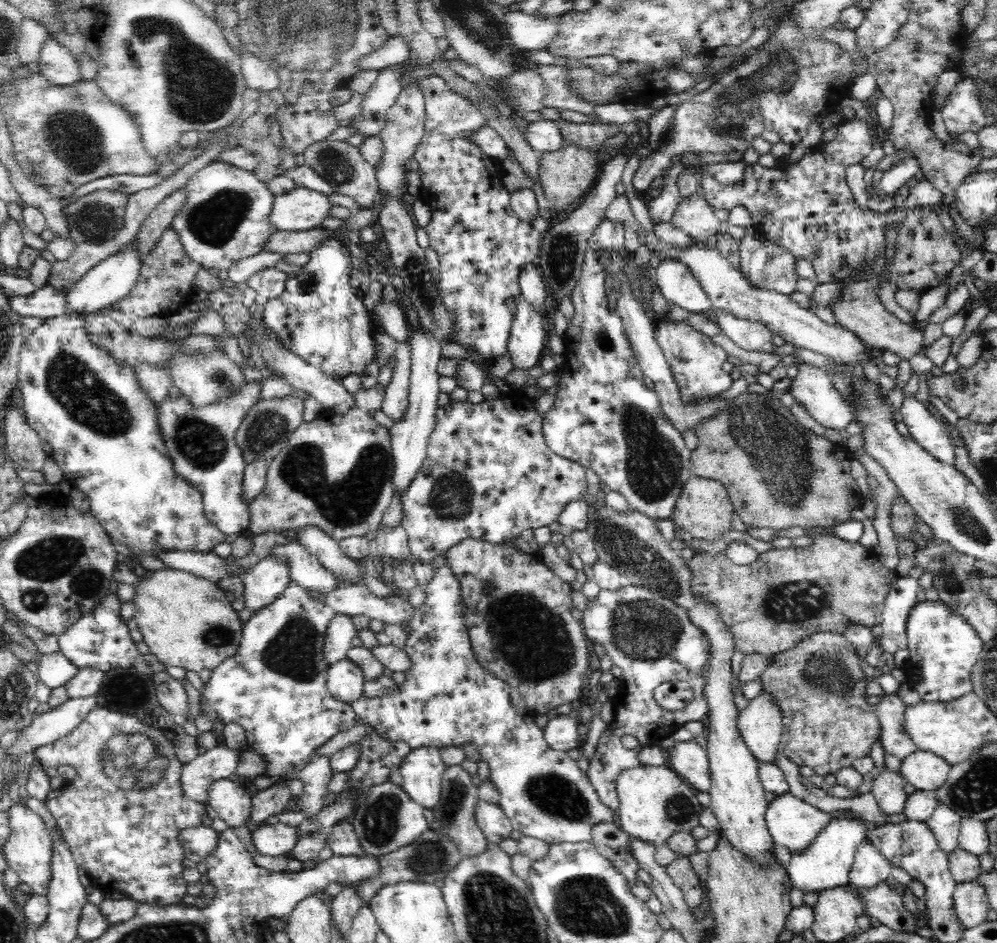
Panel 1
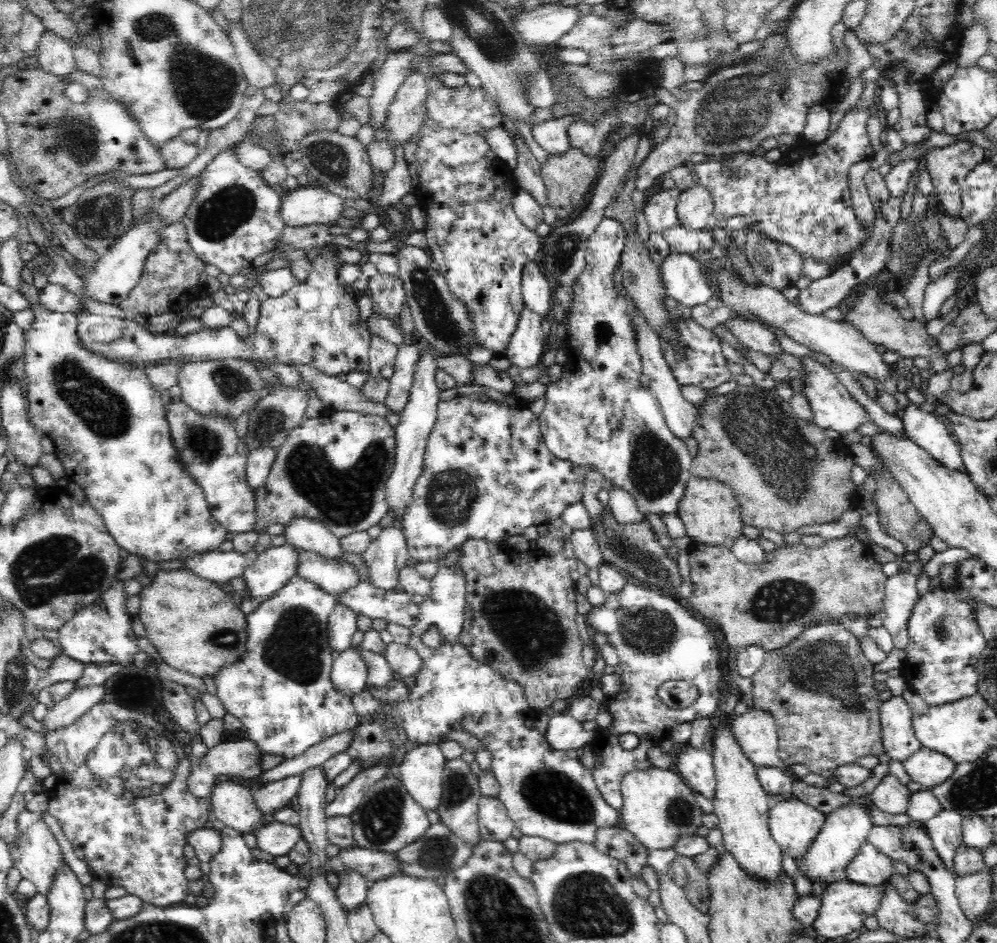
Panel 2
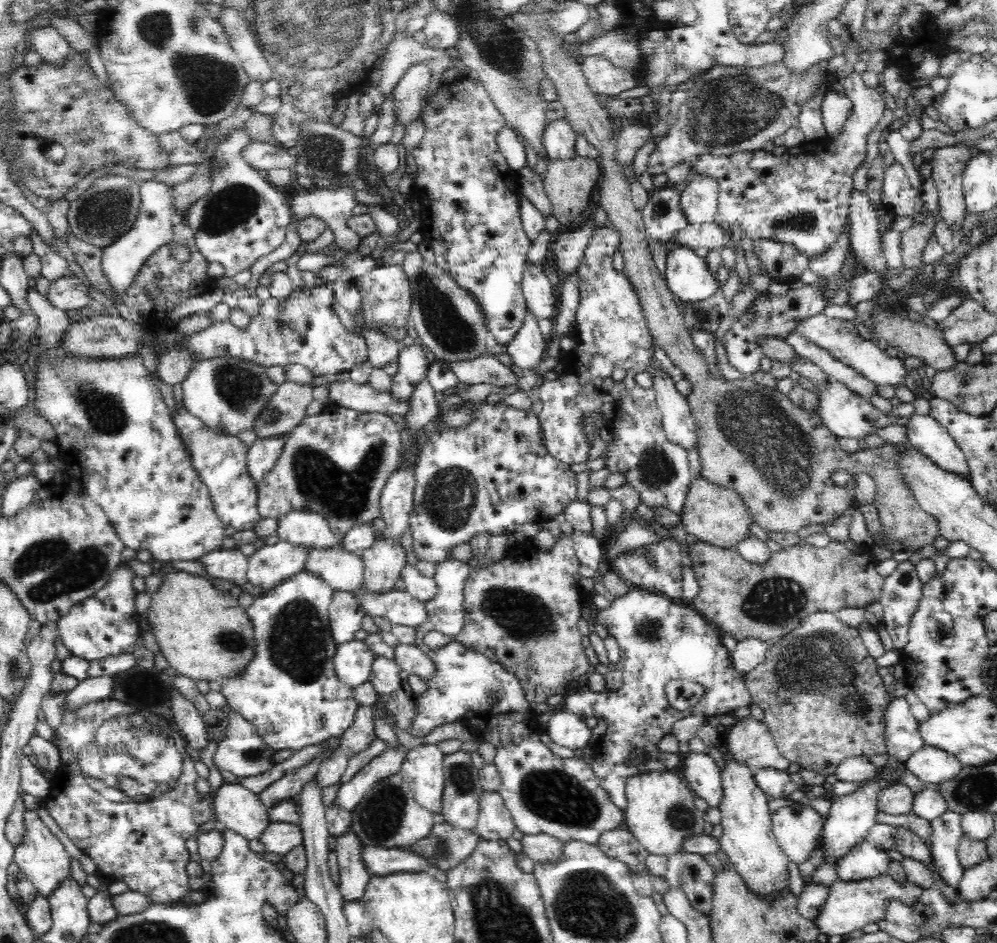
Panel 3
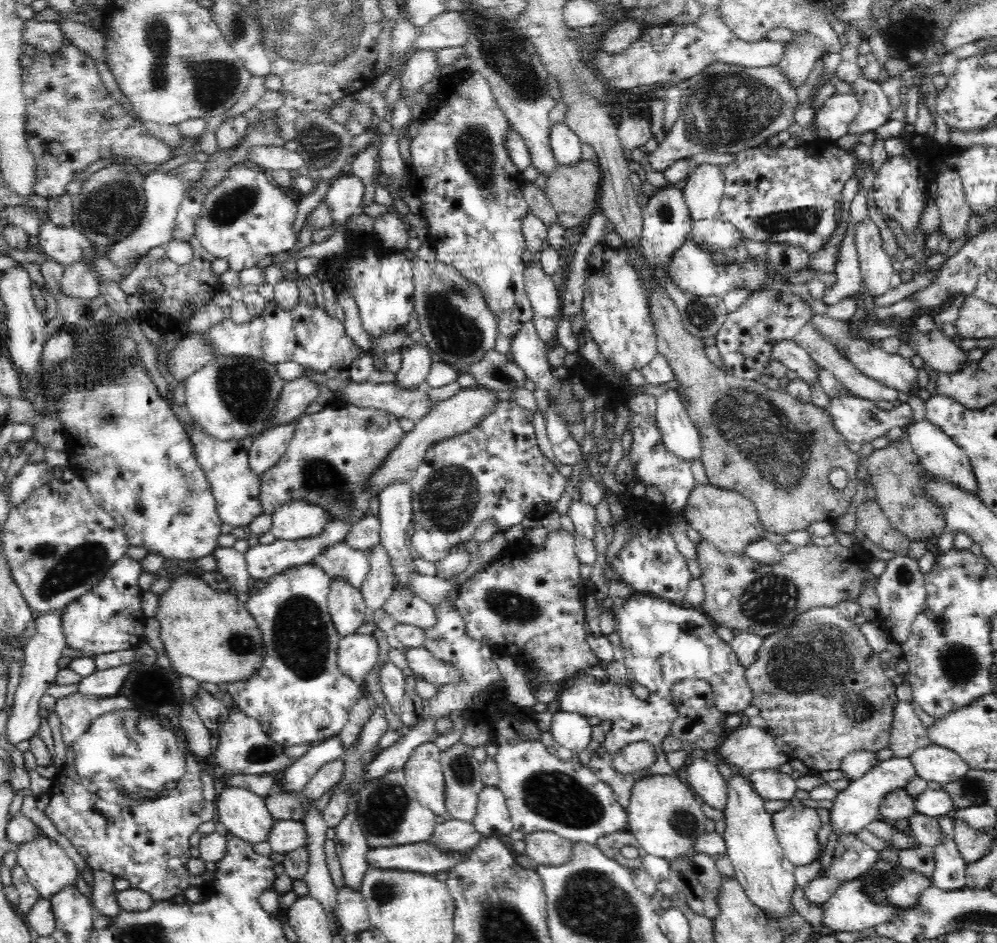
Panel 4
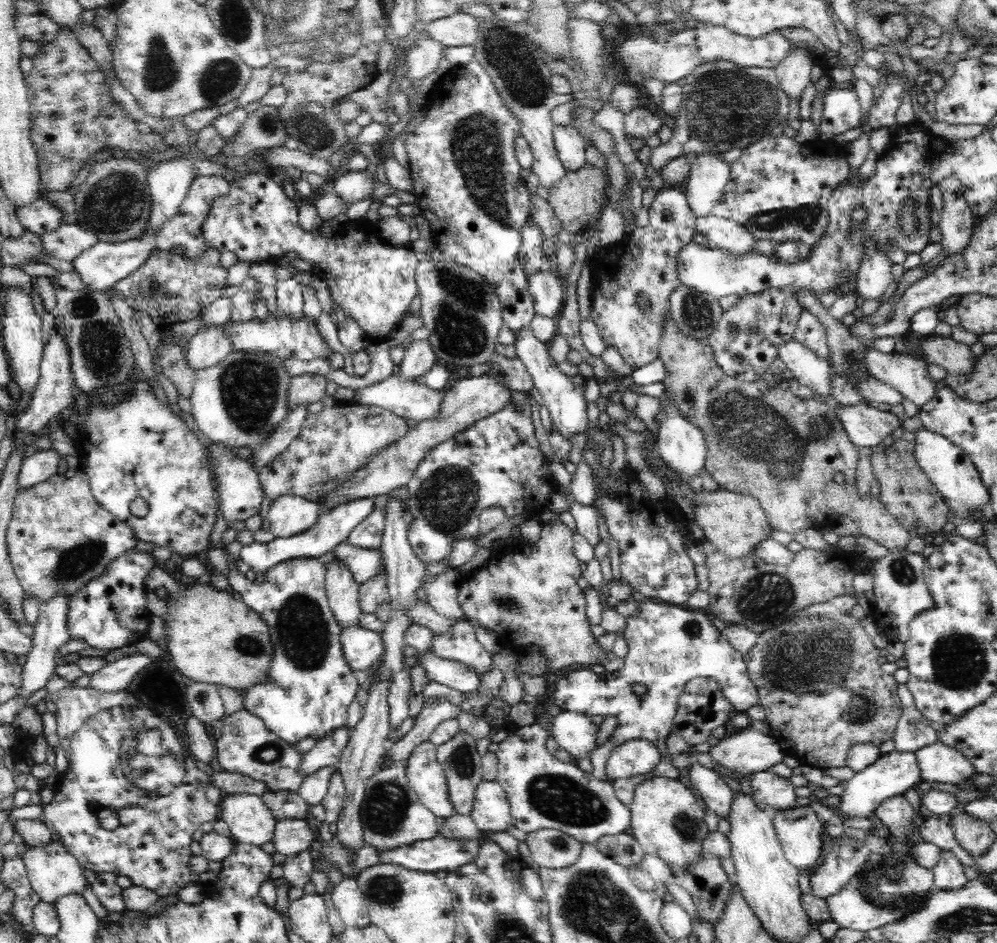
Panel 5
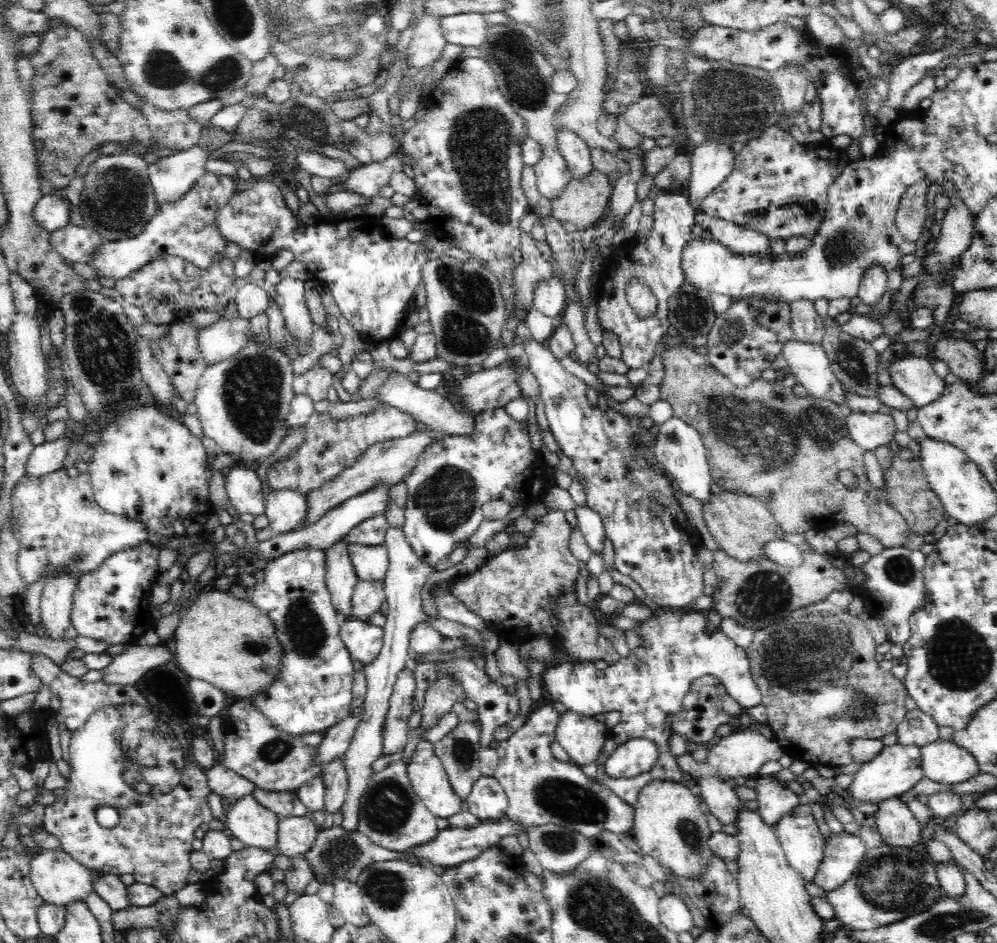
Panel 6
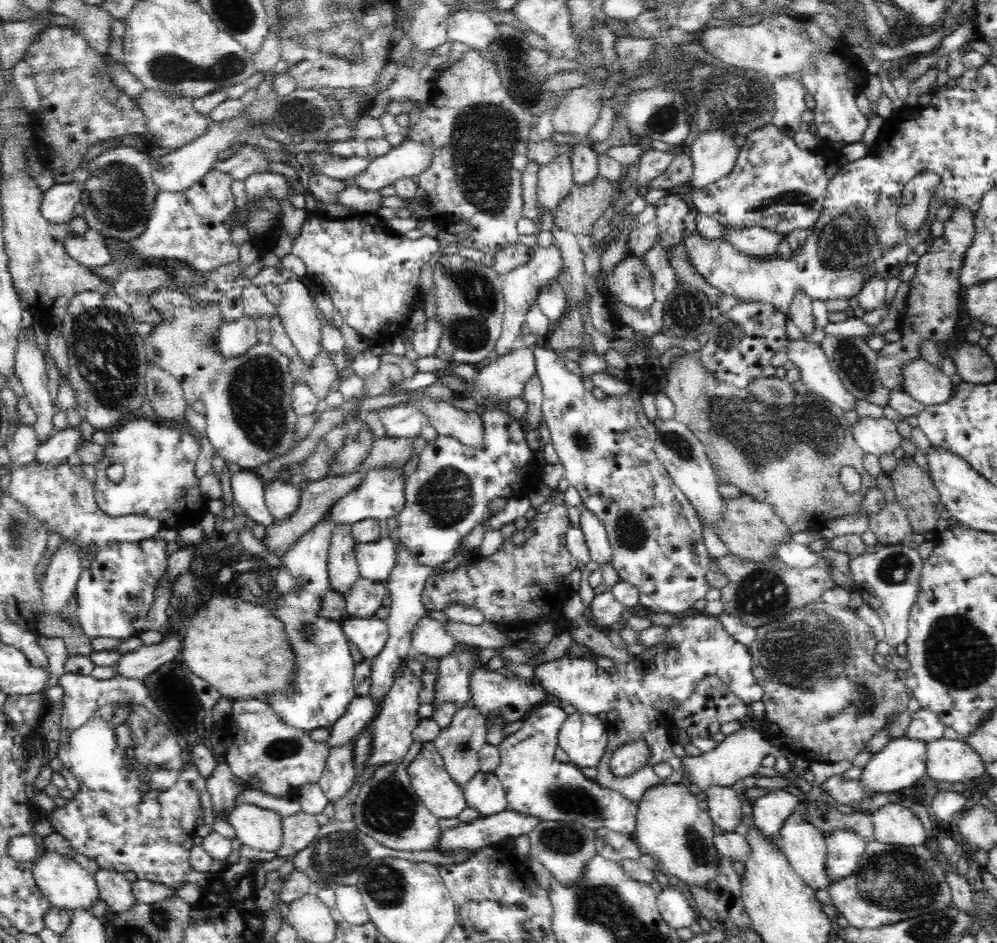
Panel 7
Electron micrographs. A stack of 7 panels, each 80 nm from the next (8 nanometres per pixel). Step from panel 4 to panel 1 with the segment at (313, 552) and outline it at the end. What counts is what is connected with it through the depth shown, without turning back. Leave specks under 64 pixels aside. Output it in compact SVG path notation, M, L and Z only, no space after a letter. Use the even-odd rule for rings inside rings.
M274 555L261 558L245 572L242 579L245 586L245 607L253 614L268 603L274 602L291 582L286 562L274 558Z

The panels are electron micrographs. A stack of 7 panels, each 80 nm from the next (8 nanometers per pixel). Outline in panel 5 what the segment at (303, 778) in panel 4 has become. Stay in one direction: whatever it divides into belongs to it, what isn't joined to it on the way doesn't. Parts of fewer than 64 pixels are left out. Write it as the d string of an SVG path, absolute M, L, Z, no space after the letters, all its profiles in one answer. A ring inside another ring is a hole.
M346 725L329 732L310 749L300 762L300 773L304 776L314 774L320 768L338 765L340 757L348 744L351 732Z

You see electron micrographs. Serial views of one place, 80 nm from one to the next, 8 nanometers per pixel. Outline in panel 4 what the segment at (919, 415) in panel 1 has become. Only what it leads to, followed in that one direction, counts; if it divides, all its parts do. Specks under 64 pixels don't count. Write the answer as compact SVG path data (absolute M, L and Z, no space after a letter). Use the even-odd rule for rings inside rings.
M920 420L916 423L908 424L908 434L906 435L911 441L914 453L919 458L919 461L933 476L942 477L948 481L960 484L962 489L966 492L972 492L974 496L978 496L978 481L974 475L974 469L971 466L969 457L963 452L963 449L958 447L947 436L942 429L938 428L936 424L926 420Z

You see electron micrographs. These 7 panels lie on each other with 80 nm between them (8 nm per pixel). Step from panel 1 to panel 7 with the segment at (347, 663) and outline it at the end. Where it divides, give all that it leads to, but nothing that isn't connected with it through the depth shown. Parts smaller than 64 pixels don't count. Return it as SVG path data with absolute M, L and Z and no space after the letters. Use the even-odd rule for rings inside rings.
M350 617L342 624L348 642L356 644L364 658L373 660L384 649L388 638L386 620L378 617Z

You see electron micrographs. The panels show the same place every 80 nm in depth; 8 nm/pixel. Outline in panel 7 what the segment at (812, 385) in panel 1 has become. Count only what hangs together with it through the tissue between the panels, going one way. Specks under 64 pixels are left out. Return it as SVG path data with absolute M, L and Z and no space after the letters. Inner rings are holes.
M862 418L852 424L851 431L858 447L866 454L893 454L901 446L896 423L888 418Z

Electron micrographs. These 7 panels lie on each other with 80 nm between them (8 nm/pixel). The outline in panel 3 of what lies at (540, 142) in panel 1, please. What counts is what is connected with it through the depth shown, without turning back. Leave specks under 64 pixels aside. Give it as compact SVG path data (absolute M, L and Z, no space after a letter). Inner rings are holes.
M565 117L549 121L542 132L542 143L546 147L548 158L566 160L576 156L576 132Z

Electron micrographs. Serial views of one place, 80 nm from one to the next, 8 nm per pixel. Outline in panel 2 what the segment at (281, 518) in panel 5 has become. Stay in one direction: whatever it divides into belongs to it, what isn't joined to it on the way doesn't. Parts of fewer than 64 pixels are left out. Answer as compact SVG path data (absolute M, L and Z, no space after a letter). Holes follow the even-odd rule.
M298 519L284 527L283 535L286 542L296 549L318 553L322 558L333 562L344 562L340 539L322 523Z

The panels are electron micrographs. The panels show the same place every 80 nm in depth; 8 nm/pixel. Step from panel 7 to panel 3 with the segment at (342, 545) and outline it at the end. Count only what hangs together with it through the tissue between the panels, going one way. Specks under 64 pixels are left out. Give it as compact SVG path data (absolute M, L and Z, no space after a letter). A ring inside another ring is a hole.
M333 591L329 606L329 619L332 637L336 644L344 644L354 639L354 634L361 629L362 618L366 616L362 603L356 599L354 591Z

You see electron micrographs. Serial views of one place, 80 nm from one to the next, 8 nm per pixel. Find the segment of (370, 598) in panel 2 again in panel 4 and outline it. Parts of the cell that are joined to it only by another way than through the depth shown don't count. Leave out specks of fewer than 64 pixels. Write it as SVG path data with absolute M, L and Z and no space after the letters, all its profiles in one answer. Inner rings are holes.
M394 589L381 608L394 618L396 624L410 624L423 629L435 624L434 606L410 591Z

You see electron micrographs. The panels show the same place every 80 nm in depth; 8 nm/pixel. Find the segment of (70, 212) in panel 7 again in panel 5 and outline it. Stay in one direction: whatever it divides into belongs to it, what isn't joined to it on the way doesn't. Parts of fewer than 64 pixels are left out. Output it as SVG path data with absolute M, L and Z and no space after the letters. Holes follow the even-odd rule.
M44 196L34 202L30 202L28 206L15 208L15 212L20 224L28 231L38 235L52 232L63 223L60 207L56 207L54 203Z

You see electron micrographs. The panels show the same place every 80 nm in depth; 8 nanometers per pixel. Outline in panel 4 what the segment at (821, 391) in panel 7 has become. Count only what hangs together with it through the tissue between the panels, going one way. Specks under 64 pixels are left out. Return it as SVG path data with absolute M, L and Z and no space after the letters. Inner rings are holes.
M778 340L772 344L771 358L796 372L799 379L809 386L819 384L819 365L804 348L798 346L793 340Z

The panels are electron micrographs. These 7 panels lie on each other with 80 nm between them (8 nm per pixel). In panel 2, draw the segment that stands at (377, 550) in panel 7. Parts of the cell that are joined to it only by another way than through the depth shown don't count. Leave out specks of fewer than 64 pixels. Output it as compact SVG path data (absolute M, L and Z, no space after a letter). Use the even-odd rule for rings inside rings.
M301 548L295 552L297 552L295 574L298 578L314 583L319 590L336 595L359 583L358 570L350 562L333 562L322 558L318 553Z

